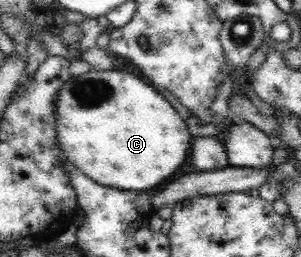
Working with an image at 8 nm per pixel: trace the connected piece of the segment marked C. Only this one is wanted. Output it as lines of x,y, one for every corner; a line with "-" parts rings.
121,69
70,75
56,97
57,143
71,165
115,190
146,192
171,181
190,153
192,135
153,85

